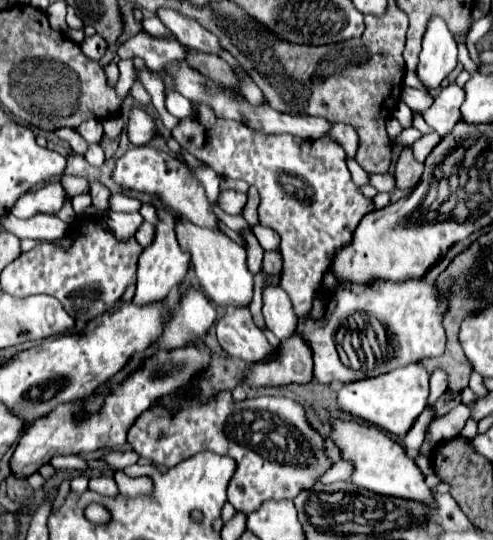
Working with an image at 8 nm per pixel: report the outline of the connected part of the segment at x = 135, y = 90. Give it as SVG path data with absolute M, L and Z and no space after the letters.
M138 80L134 82L134 86L132 86L130 94L136 98L136 102L138 102L140 106L146 106L146 104L150 104L150 96L148 96L148 92L142 88L142 84L140 84Z

